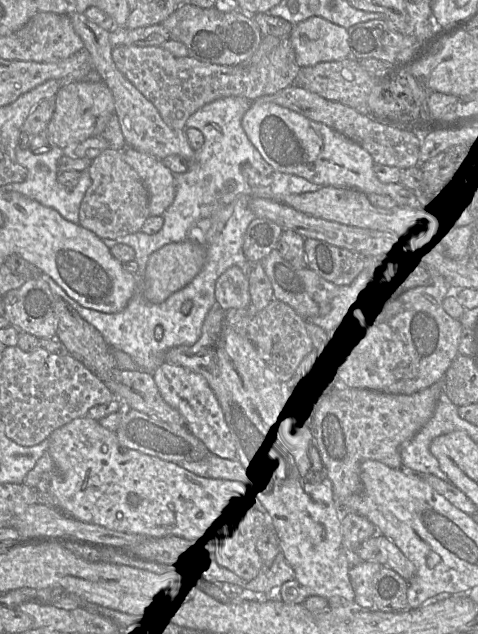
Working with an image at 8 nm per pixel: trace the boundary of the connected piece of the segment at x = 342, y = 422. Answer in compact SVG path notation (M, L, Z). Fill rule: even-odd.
M444 381L433 384L412 395L392 395L382 392L342 390L328 400L321 401L314 425L313 436L320 457L332 482L333 495L339 507L345 509L345 501L361 490L360 469L366 460L376 460L390 468L402 468L401 449L431 419L437 402L444 392Z

